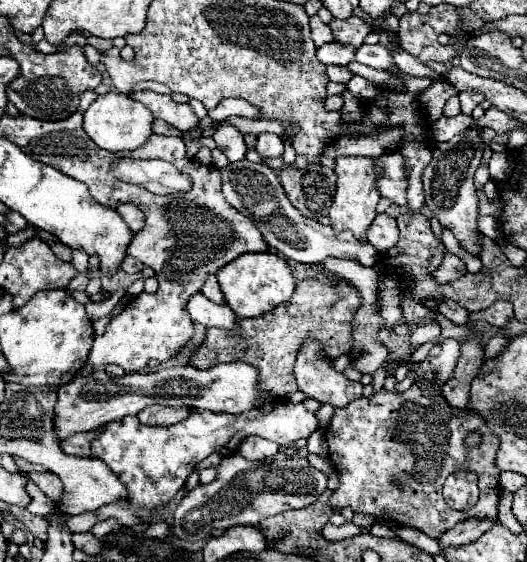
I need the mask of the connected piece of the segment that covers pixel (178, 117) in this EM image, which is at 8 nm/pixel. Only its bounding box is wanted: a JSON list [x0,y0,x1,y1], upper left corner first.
[131,90,199,132]

